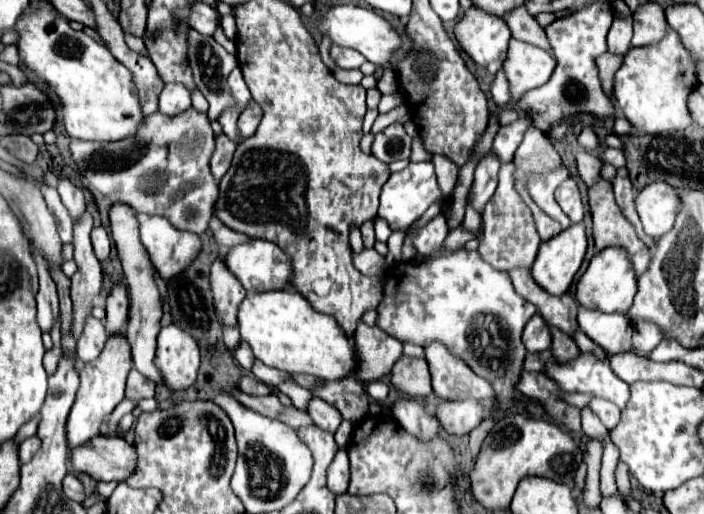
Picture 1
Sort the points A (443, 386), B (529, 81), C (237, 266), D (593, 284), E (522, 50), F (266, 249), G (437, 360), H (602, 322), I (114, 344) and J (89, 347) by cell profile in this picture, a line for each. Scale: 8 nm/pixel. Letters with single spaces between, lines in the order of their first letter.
A G
B E
C F
D
H
I
J

